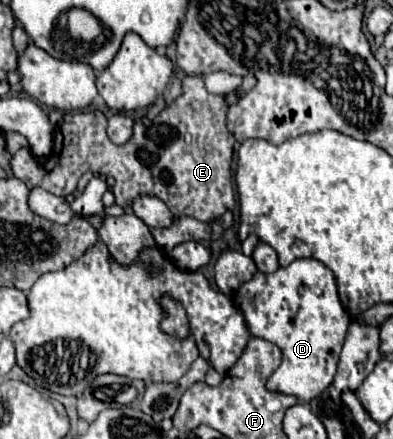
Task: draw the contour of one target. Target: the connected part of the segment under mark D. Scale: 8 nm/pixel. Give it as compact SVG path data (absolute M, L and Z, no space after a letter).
M300 258L272 274L256 272L232 300L242 310L250 334L282 350L282 364L266 384L270 392L292 394L302 402L310 402L332 384L350 316L338 298L336 278L330 268L314 258Z

